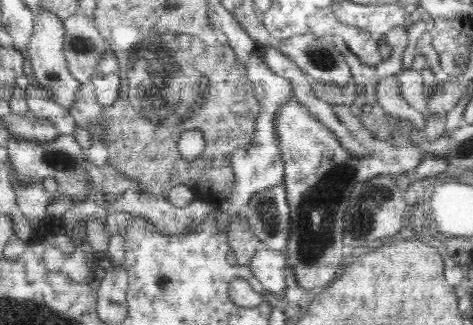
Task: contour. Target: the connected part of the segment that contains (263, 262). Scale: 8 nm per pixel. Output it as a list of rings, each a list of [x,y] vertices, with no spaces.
[[[258,248],[249,267],[266,291],[276,295],[285,294],[287,257],[284,251]]]

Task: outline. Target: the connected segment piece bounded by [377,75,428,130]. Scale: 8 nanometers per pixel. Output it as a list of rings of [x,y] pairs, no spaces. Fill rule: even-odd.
[[[390,75],[377,84],[377,99],[380,106],[395,118],[409,120],[413,126],[423,129],[428,120],[426,113],[418,112],[404,100],[396,75]]]

